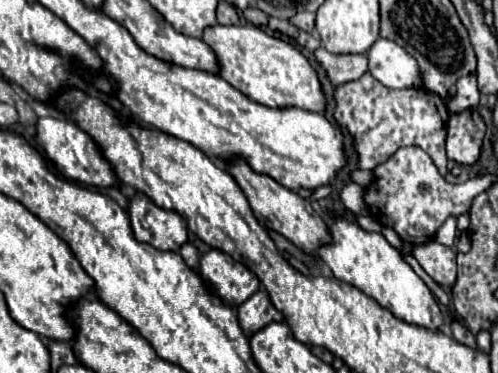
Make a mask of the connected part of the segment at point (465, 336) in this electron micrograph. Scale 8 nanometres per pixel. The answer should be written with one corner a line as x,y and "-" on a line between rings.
453,322
453,338
459,342
459,344
465,344
465,346
469,346
469,348
477,348
477,344
475,344
475,336
465,328
465,326
461,326
459,322

